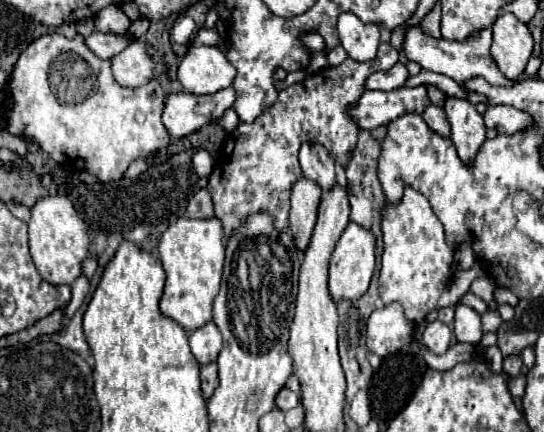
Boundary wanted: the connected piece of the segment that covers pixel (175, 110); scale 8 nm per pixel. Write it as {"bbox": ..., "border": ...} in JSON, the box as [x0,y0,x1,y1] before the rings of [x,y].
{"bbox":[163,89,235,139],"border":[[[221,89],[213,95],[193,95],[193,93],[171,93],[165,97],[163,123],[171,137],[179,139],[205,123],[219,119],[225,109],[235,103],[235,89]]]}

